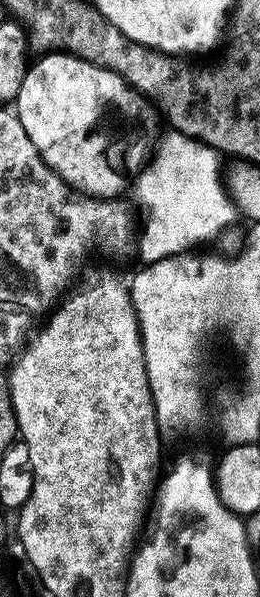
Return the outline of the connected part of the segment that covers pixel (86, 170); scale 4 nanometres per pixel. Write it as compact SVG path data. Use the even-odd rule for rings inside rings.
M57 52L39 56L37 60L27 68L16 98L16 112L20 123L24 123L24 131L28 131L28 139L32 139L46 166L60 175L71 189L91 199L119 196L128 185L126 156L130 149L137 147L138 136L146 125L145 117L156 113L155 106L141 96L132 95L130 85L120 75L81 61L79 57Z

